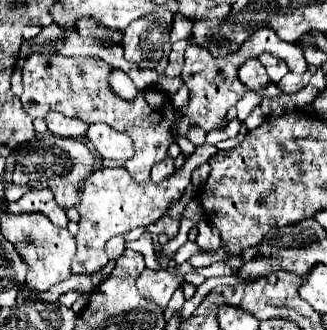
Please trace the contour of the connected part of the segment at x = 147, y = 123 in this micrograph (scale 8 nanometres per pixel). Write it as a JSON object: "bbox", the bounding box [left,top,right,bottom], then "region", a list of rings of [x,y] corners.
{"bbox":[23,28,307,182],"region":[[[261,28],[253,36],[245,40],[239,52],[227,58],[211,58],[207,50],[201,46],[189,46],[185,52],[185,66],[183,66],[183,80],[189,88],[189,102],[183,108],[175,108],[173,102],[155,86],[139,90],[137,96],[127,102],[125,98],[117,96],[109,86],[111,66],[107,68],[105,62],[75,62],[75,58],[61,58],[61,56],[43,56],[43,64],[39,66],[39,54],[31,54],[23,64],[23,108],[33,118],[45,118],[49,112],[61,112],[69,118],[79,118],[87,124],[105,122],[119,132],[131,136],[135,146],[135,156],[125,162],[125,170],[131,174],[133,180],[141,182],[149,178],[149,170],[155,162],[167,156],[167,148],[177,140],[175,134],[185,136],[191,126],[201,126],[205,132],[223,128],[227,122],[227,110],[243,98],[247,88],[239,82],[237,70],[239,66],[249,60],[257,58],[263,52],[277,54],[287,64],[289,71],[303,74],[307,70],[307,60],[303,58],[303,50],[297,44],[289,44],[273,30]]]}

